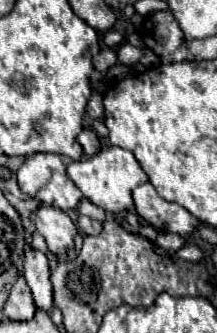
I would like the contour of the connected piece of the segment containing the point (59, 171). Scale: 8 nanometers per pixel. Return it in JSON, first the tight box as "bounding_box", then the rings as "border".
{"bounding_box":[18,154,82,212],"border":[[[34,154],[34,156],[28,156],[26,162],[18,168],[18,186],[30,198],[38,198],[42,204],[60,208],[64,212],[74,210],[78,206],[80,198],[82,198],[76,184],[72,184],[72,180],[66,176],[64,160],[58,154]]]}

